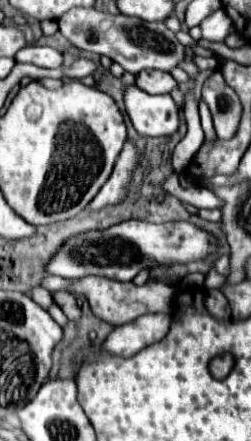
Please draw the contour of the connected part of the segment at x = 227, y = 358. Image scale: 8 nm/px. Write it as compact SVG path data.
M224 352L224 354L218 354L214 360L210 360L210 374L214 378L226 378L230 374L234 366L234 356L230 352Z

